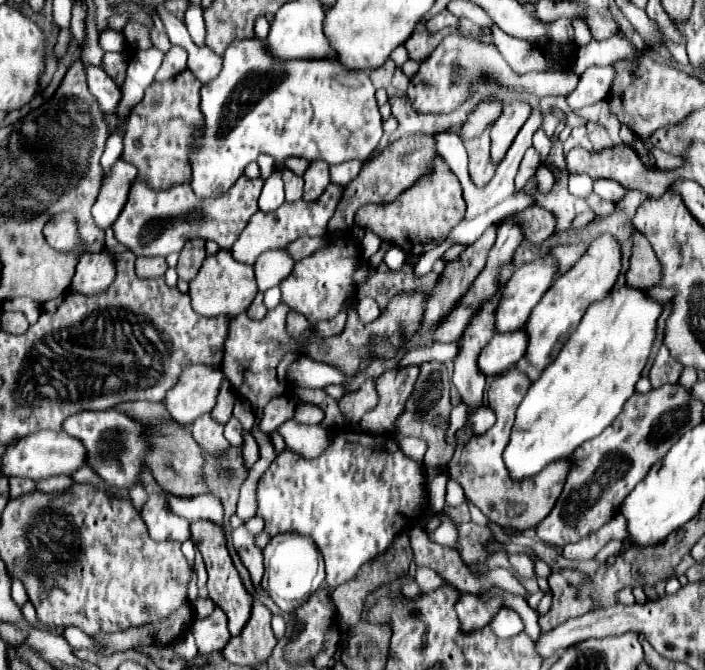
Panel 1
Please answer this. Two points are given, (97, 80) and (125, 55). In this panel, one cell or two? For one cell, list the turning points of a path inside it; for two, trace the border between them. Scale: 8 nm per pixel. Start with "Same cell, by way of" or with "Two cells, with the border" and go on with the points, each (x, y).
Two cells, with the border (102, 67), (106, 71), (106, 74), (110, 76), (110, 78), (112, 78), (112, 80), (114, 80), (114, 82), (118, 85), (118, 88), (121, 89)

